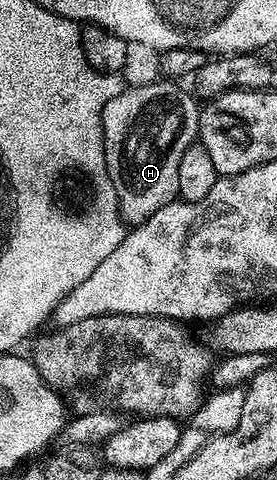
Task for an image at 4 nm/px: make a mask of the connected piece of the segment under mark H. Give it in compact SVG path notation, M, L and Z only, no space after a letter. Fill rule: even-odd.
M157 81L146 82L143 86L127 85L120 92L120 96L108 100L102 113L104 156L108 164L108 176L112 176L112 188L116 188L123 219L130 224L146 221L157 210L178 198L180 156L184 156L184 148L191 146L198 136L200 106L195 95L189 89L181 90L177 81Z

